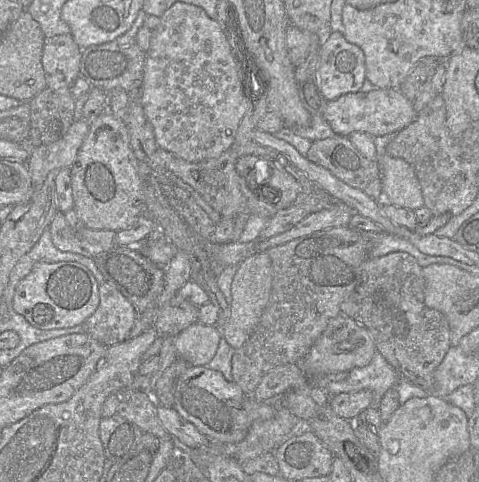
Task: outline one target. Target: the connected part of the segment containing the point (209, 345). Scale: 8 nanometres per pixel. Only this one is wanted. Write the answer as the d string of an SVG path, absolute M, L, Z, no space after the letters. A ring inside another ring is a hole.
M195 322L174 336L177 359L206 366L216 354L221 338L218 327Z

